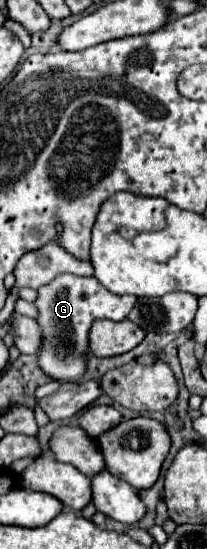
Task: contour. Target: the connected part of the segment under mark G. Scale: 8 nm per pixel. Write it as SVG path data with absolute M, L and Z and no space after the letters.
M62 273L54 277L48 285L38 289L38 297L34 301L38 309L38 325L42 329L42 347L38 351L38 367L52 379L58 381L80 381L86 373L86 351L88 349L68 349L70 341L86 341L88 331L96 319L122 321L132 311L136 297L114 295L104 289L96 277L78 277L72 273Z

